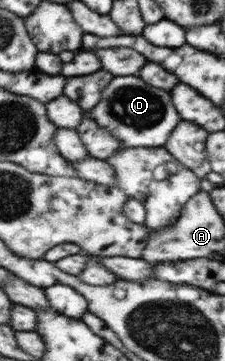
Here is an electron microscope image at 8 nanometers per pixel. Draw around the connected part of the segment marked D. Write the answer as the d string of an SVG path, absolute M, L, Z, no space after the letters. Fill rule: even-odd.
M136 76L112 78L100 102L85 112L85 118L95 121L102 129L108 129L122 147L162 147L182 120L168 91L150 86Z

